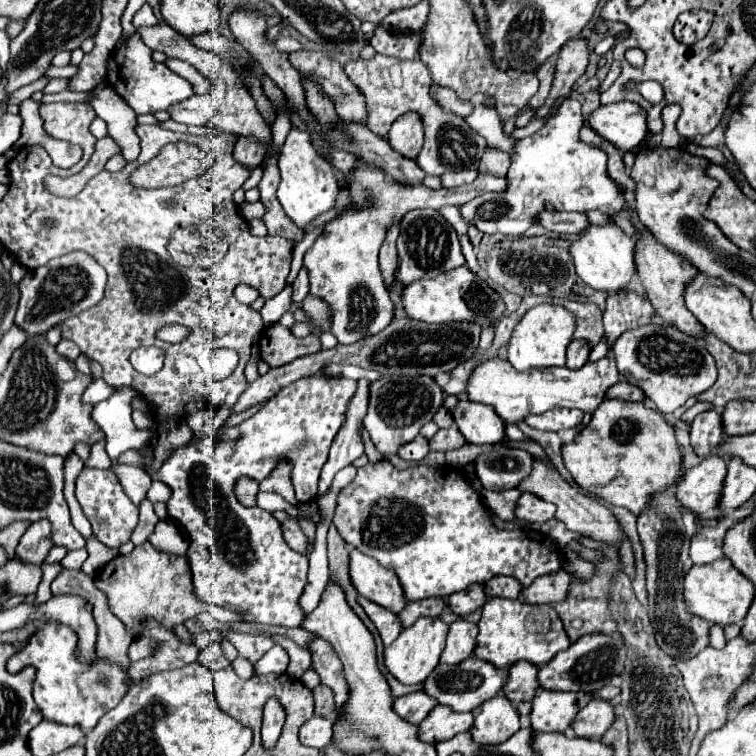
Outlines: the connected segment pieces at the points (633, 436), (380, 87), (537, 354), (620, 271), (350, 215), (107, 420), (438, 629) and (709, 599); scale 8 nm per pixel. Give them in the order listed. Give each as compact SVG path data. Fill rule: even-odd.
M604 400L588 426L570 444L562 444L562 458L580 488L634 514L650 506L652 492L672 486L682 476L674 428L656 410L644 408L642 402Z
M376 54L370 60L356 58L344 64L346 76L360 88L366 98L368 120L366 126L385 137L393 122L406 112L418 112L424 124L424 148L418 156L418 166L430 176L442 176L444 172L460 172L466 168L478 168L480 158L486 150L486 138L476 134L462 116L444 110L432 94L432 78L426 64L418 60L394 60L390 56Z
M540 304L540 306L530 308L512 332L512 338L508 342L508 362L516 370L564 366L566 364L566 346L572 342L574 328L576 328L574 316L570 316L570 310L566 310L562 306Z
M612 222L602 224L602 226L590 224L590 228L586 228L586 232L582 232L576 242L572 242L568 252L570 252L572 260L574 260L576 274L590 288L596 288L596 290L606 290L606 292L620 290L630 282L630 272L636 270L636 264L634 264L634 240L630 236L626 236Z
M358 160L350 172L344 174L350 188L350 206L338 218L324 224L322 234L304 254L304 268L310 276L310 292L326 300L334 308L332 334L338 344L354 344L364 336L378 334L394 318L394 304L382 282L378 268L378 250L390 226L400 222L406 212L416 208L440 208L440 206L462 206L480 192L502 192L508 180L486 172L478 172L474 184L460 188L432 190L424 184L400 184L388 180L382 168Z
M122 386L108 400L94 406L92 418L98 420L98 426L106 434L106 452L112 466L118 464L122 452L130 448L142 448L152 436L150 432L138 430L130 418L132 400L138 396L138 390L134 390L132 386Z
M440 618L416 620L414 626L404 628L400 632L400 636L390 646L384 648L384 666L402 684L424 682L426 676L436 668L436 664L440 660L440 654L442 654L444 642L446 642L446 634L448 634L448 624L444 624Z
M720 558L712 564L702 564L702 566L692 566L688 574L684 576L684 600L686 608L690 614L708 620L712 624L738 624L746 616L750 604L754 599L755 588L746 578L742 576L726 558Z

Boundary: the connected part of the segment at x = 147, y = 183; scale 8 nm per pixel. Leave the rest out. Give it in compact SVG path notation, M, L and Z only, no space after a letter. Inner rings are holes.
M186 142L169 143L153 160L132 174L132 184L140 188L178 186L206 172L214 160L213 152L206 155Z

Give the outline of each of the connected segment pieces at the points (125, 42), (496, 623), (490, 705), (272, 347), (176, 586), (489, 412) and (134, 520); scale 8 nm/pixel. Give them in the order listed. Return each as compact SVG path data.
M136 32L128 38L120 36L114 52L106 60L106 80L136 114L152 114L158 110L166 110L170 104L178 104L180 100L186 100L194 94L188 80L174 74L166 64L158 64L152 60L152 50L142 42Z
M490 598L482 606L482 618L478 622L480 634L476 640L474 656L492 662L498 668L510 668L518 660L528 660L534 666L542 666L552 660L560 650L570 646L564 626L554 608L522 604L520 598Z
M498 694L478 706L470 734L478 744L498 744L508 740L514 732L518 732L518 728L520 720L516 708L504 694Z
M266 328L264 334L260 334L258 346L260 358L270 368L278 368L296 358L316 354L320 350L320 338L296 338L288 328Z
M150 542L136 546L128 556L112 558L94 578L94 584L108 596L110 610L116 618L120 618L132 638L142 634L142 622L152 618L164 628L172 630L176 624L182 624L205 612L208 605L194 596L192 576L186 558L168 556L158 552Z
M458 402L452 418L470 444L498 444L504 438L504 420L486 404Z
M84 468L76 480L76 498L86 518L92 524L94 536L108 548L120 548L122 544L126 544L132 536L132 530L138 524L138 508L124 494L124 490L117 490L117 488L122 488L122 486L109 469Z

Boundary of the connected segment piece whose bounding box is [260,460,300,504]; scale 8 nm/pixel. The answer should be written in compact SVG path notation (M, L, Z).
M282 460L282 464L278 464L278 468L274 468L274 472L266 480L260 482L260 490L276 492L286 502L300 504L294 496L294 488L292 488L292 480L290 480L290 460Z

